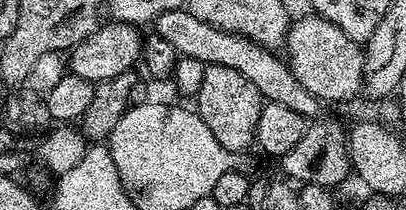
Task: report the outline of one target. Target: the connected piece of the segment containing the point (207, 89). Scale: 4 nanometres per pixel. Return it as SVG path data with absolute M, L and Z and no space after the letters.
M211 64L205 69L203 86L199 86L199 94L195 97L195 111L222 147L231 152L244 153L245 148L254 147L262 103L261 91L247 82L239 70Z

